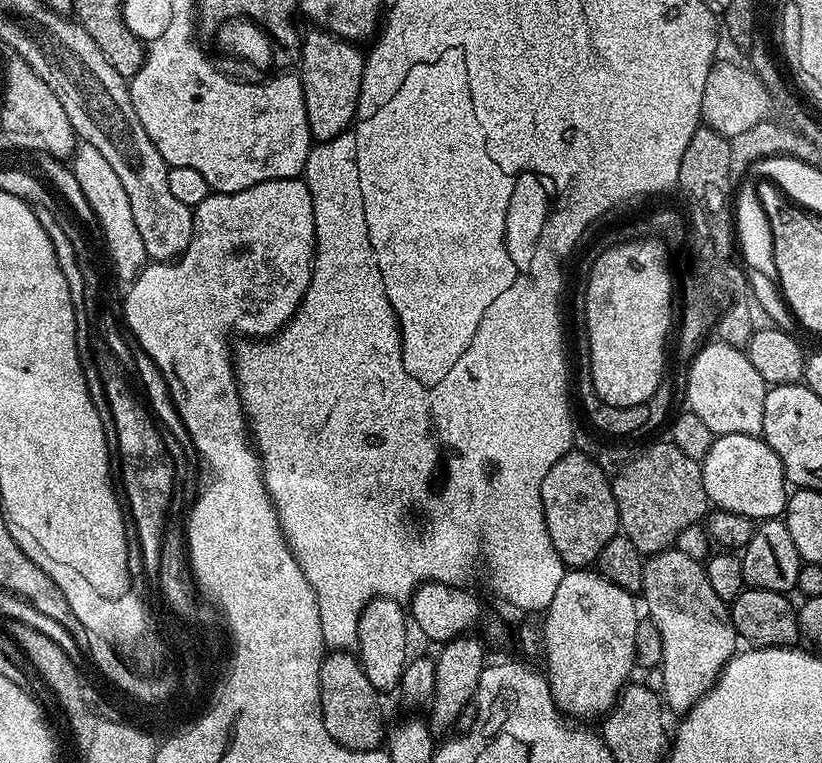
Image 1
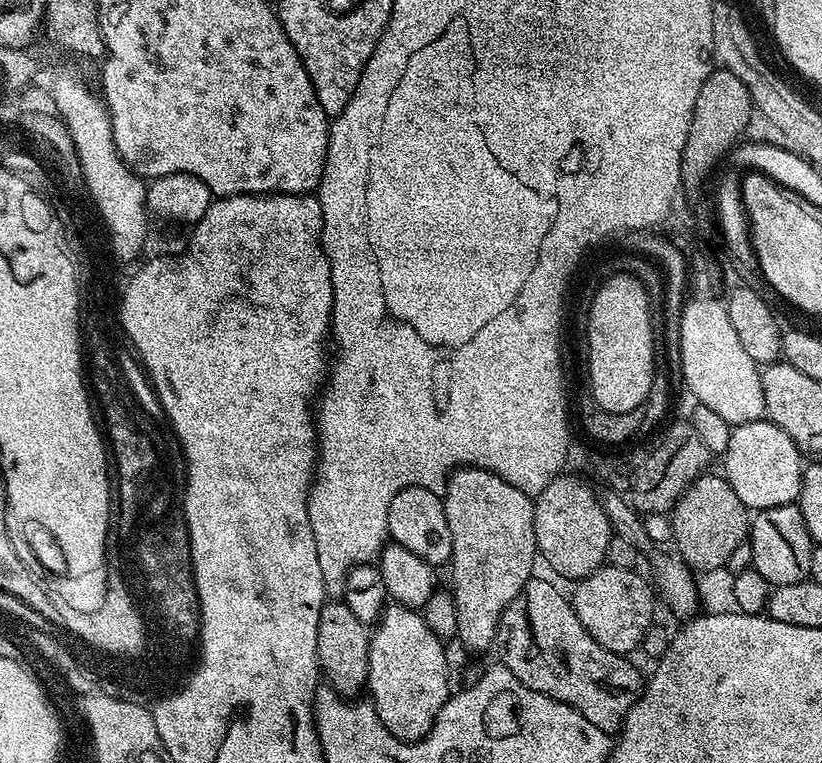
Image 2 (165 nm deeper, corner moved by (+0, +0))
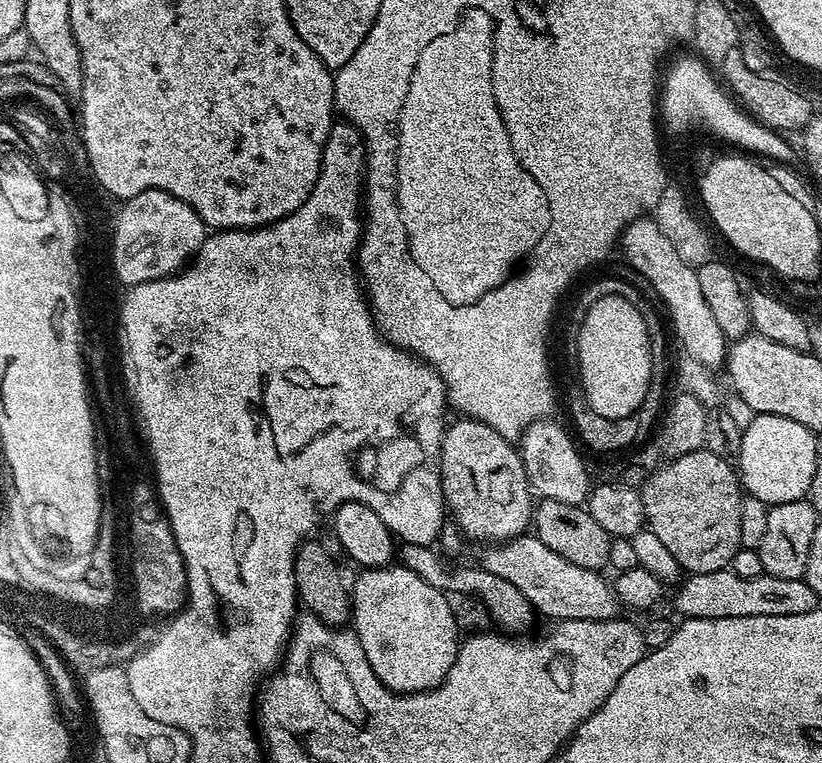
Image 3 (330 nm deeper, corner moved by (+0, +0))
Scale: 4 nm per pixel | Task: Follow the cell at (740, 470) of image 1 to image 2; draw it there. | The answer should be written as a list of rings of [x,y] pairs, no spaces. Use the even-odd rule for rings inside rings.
[[[765,418],[733,427],[730,446],[722,457],[722,475],[747,508],[763,510],[791,504],[799,497],[800,480],[805,469],[800,460],[802,461],[802,453],[797,450],[790,434]]]

